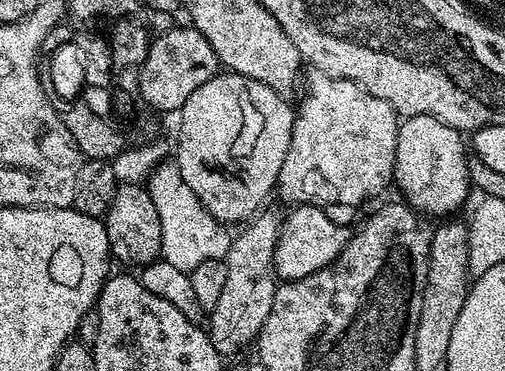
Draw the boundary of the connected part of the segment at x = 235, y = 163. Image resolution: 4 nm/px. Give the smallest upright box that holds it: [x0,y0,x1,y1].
[174,72,294,224]

